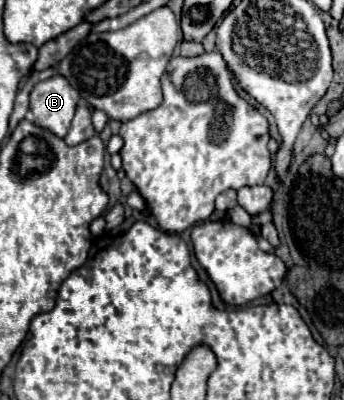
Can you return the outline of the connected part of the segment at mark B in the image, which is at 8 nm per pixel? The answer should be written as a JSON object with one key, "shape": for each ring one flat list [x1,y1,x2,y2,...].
{"shape":[[51,77,39,81,29,99,29,107,35,115,35,125,51,131,57,137,65,137,75,115,79,93,63,81,63,77]]}

